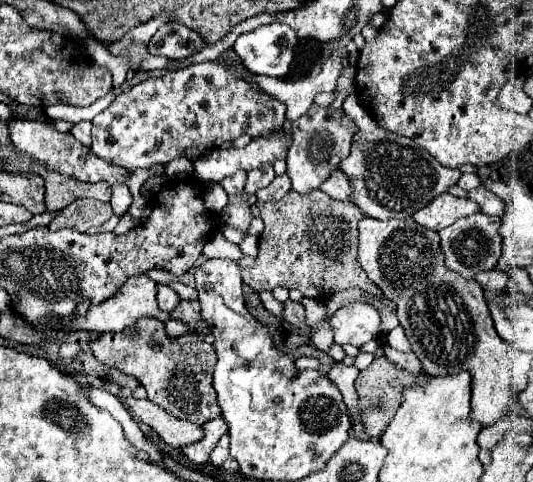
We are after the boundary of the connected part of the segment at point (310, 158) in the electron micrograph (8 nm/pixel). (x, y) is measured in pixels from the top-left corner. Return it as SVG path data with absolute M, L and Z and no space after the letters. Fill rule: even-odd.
M311 105L311 109L293 123L293 145L287 153L287 173L297 193L317 189L329 177L329 173L339 167L339 161L349 155L355 127L355 121L351 121L345 111L335 111L321 105Z

